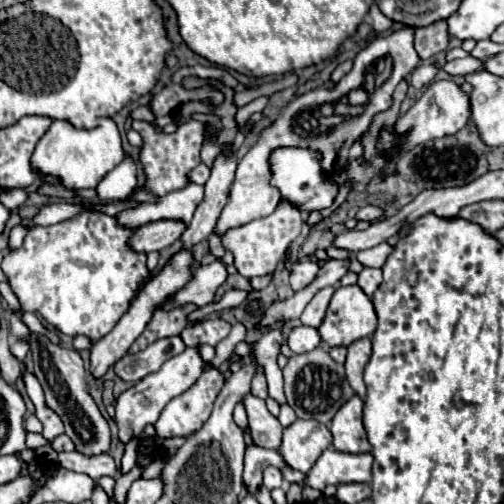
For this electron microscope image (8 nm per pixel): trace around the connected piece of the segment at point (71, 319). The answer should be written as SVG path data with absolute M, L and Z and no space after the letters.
M85 210L75 218L53 226L33 226L23 246L3 258L1 268L25 312L43 316L61 334L85 334L95 342L119 322L119 318L127 312L129 302L151 276L147 268L147 254L133 252L133 248L129 248L129 236L133 236L133 232L135 228L117 228L117 220L109 214Z

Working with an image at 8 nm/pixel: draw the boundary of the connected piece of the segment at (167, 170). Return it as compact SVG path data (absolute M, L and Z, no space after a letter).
M189 120L185 124L179 124L173 134L157 132L153 126L147 126L147 122L133 122L133 130L137 130L143 136L141 164L147 174L147 180L145 180L147 190L151 190L157 196L165 196L169 192L181 190L187 184L191 184L189 172L201 162L199 150L203 144L203 122Z

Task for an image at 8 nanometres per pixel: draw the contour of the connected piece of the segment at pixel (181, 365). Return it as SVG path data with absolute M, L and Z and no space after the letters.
M187 348L185 352L169 358L157 372L145 376L135 386L125 390L115 400L115 422L117 422L117 428L119 428L119 440L127 444L133 436L141 434L147 424L153 424L159 418L161 410L167 406L167 402L171 398L179 396L181 392L185 392L199 378L199 374L203 370L203 364L205 362L201 360L197 348Z

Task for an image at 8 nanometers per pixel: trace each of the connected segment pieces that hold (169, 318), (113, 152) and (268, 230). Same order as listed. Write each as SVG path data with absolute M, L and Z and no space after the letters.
M185 304L185 306L179 306L175 310L163 310L163 308L157 310L153 314L153 320L143 330L143 334L131 344L129 354L145 350L155 340L161 340L167 336L179 336L181 330L187 326L187 314L195 308L197 308L195 304Z
M101 118L99 126L93 130L77 130L69 122L55 120L47 134L39 140L31 164L41 178L51 176L55 184L61 184L65 188L77 190L77 188L95 188L101 178L111 172L117 164L121 164L125 152L121 148L121 136L117 130L117 124L111 118Z
M285 202L267 218L253 220L249 224L243 224L241 228L229 228L229 232L225 232L223 248L233 254L235 268L241 276L267 276L277 270L277 264L281 262L287 246L299 236L299 232L301 212L297 206Z

